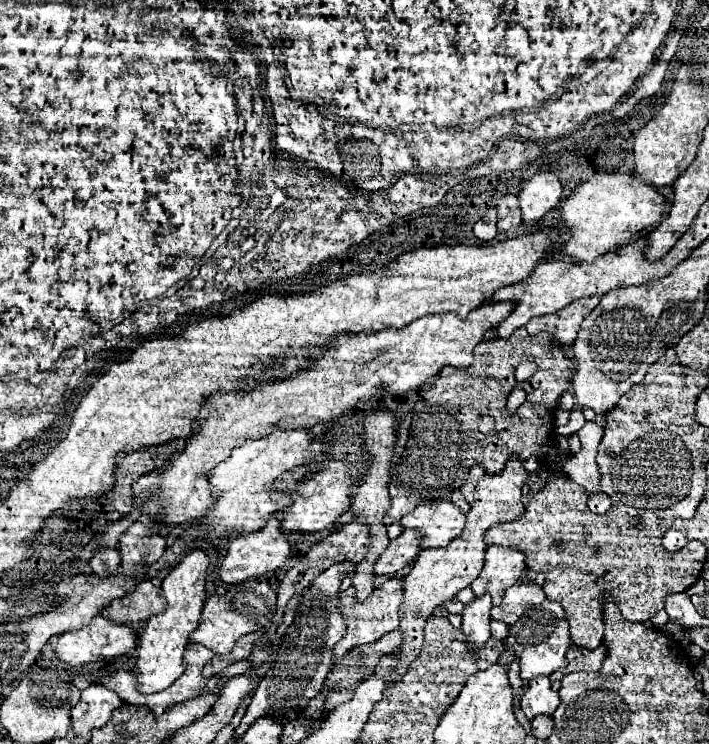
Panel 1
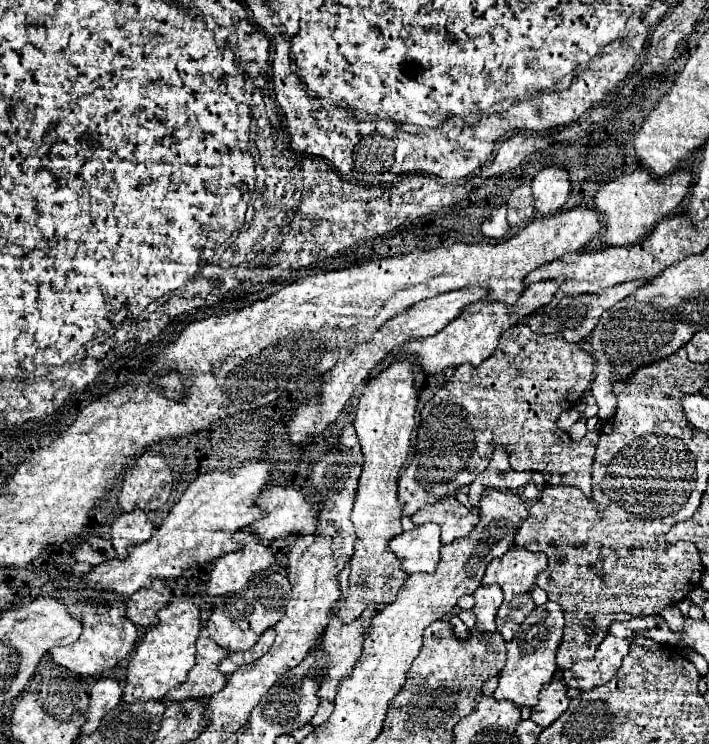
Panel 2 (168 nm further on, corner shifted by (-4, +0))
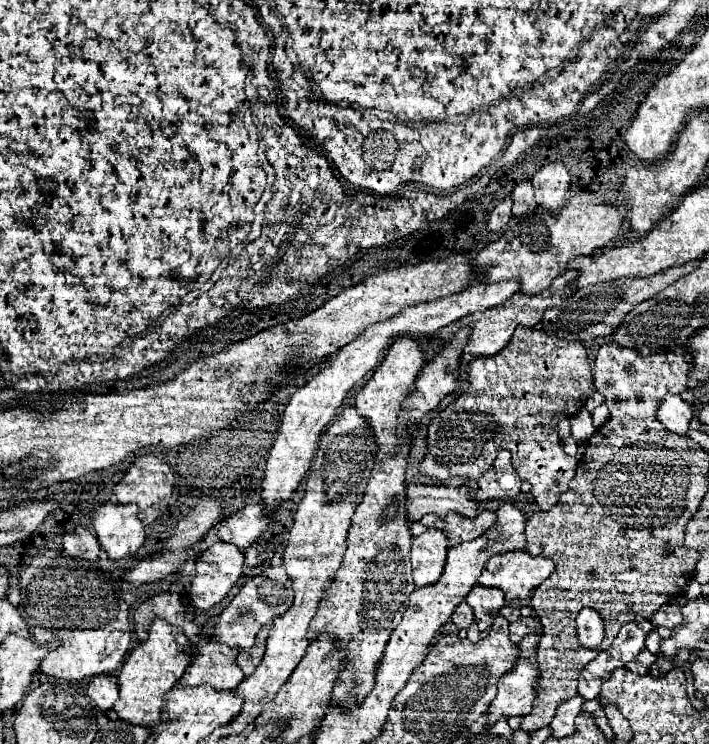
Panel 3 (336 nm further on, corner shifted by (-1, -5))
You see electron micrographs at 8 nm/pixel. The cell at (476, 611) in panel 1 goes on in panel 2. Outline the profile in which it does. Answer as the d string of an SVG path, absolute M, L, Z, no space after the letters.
M482 585L480 589L476 589L474 599L476 599L476 605L474 605L472 611L474 611L476 619L478 619L476 629L482 631L482 633L496 631L494 619L496 619L496 611L498 611L500 603L504 601L502 589L496 587L496 585L490 585L490 587L484 587Z

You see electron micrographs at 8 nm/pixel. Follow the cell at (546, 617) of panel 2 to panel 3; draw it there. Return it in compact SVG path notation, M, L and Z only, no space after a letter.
M529 634L517 644L519 656L513 670L505 672L499 678L499 692L489 706L489 726L497 722L499 716L525 716L533 710L533 698L537 696L537 678L541 678L537 670L537 646L541 642L539 634Z

